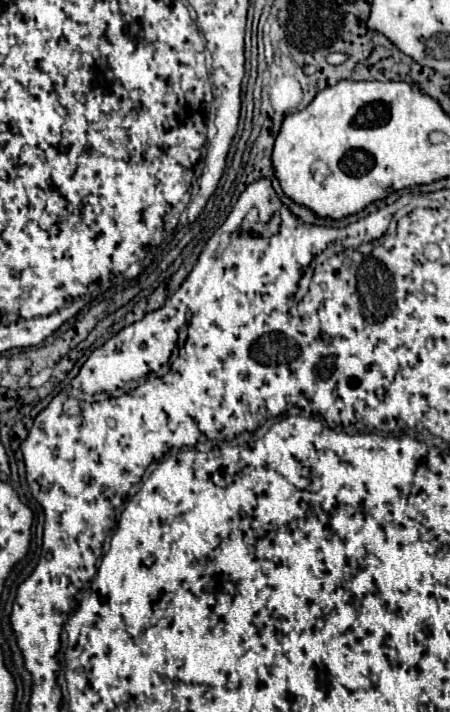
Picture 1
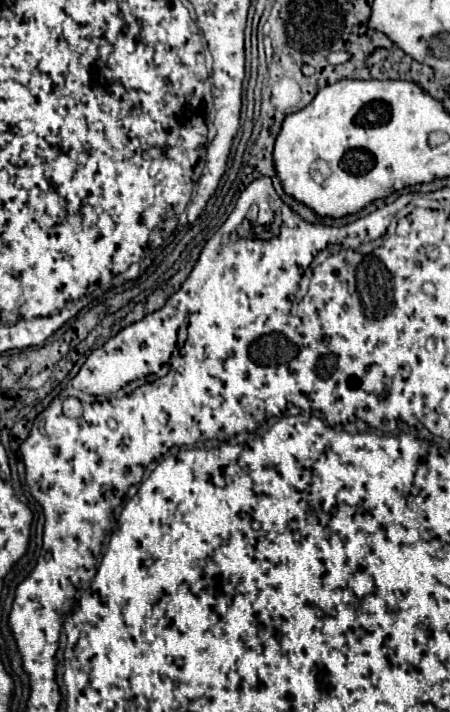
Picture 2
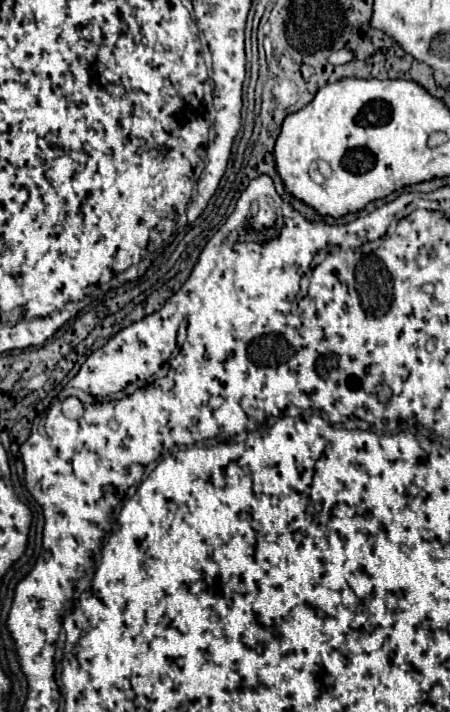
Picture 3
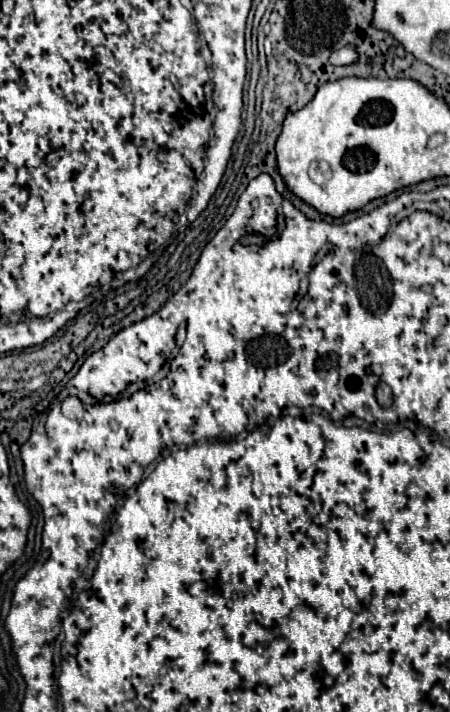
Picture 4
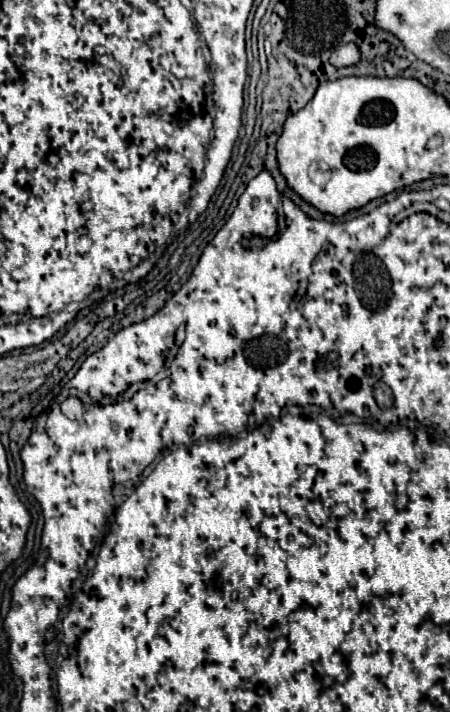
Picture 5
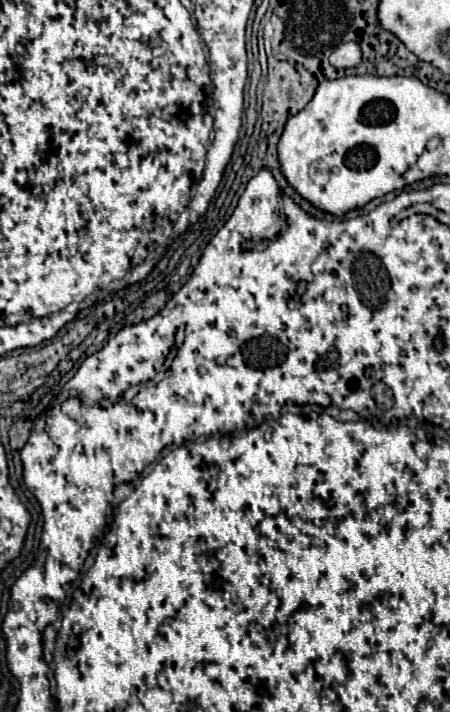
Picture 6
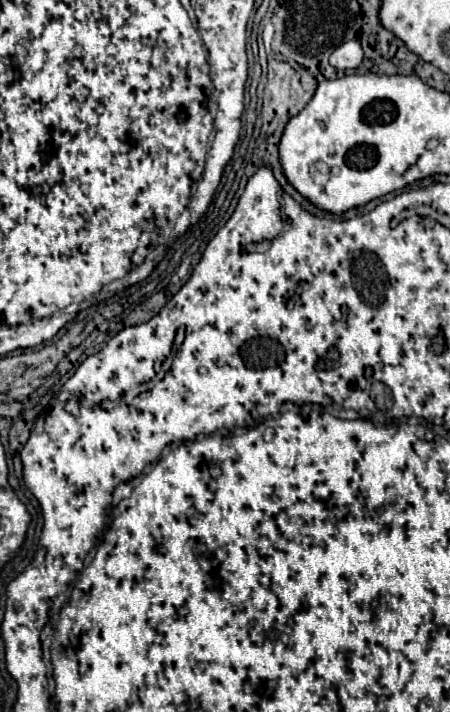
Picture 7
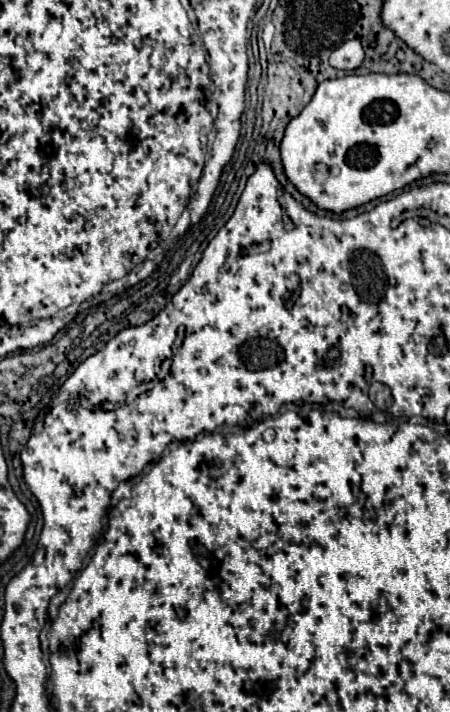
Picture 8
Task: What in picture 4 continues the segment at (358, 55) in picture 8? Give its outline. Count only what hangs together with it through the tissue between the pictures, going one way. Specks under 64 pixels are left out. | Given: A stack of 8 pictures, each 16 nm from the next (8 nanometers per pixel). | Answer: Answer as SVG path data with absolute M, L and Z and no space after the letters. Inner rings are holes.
M344 46L336 52L332 52L329 57L330 64L350 64L356 60L356 52L352 46Z

